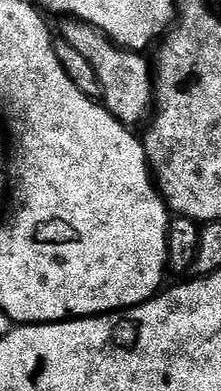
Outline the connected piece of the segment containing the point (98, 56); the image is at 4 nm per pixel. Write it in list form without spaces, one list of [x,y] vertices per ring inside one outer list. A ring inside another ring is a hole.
[[[64,18],[59,22],[59,39],[70,42],[70,46],[79,50],[86,57],[86,62],[94,66],[94,74],[98,74],[100,83],[100,100],[108,113],[126,125],[143,125],[154,108],[154,74],[149,61],[147,64],[145,57],[139,52],[118,47],[109,36],[103,36],[97,28],[91,28],[86,22],[75,18]]]

